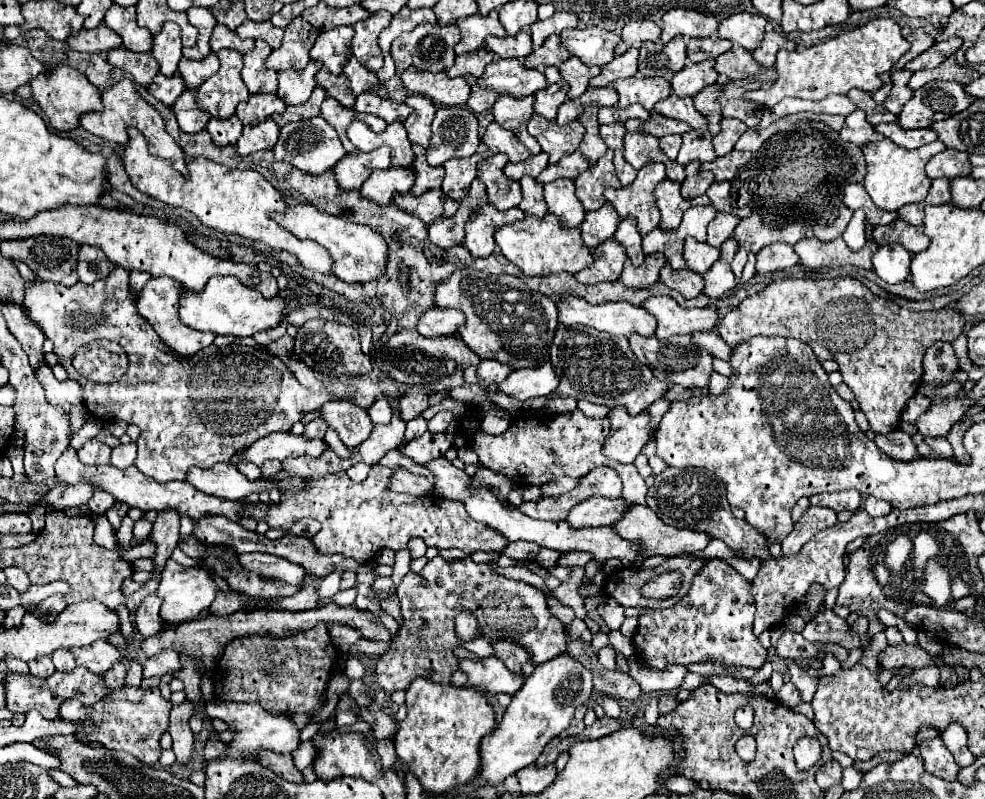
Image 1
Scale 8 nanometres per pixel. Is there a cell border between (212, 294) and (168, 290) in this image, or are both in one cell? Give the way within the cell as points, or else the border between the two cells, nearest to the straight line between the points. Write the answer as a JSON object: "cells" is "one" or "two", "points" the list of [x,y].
{"cells":"two","points":[[182,286],[179,309],[179,319],[181,320],[181,323],[183,325],[186,325],[187,327],[192,327],[197,331],[211,332],[216,335]]}

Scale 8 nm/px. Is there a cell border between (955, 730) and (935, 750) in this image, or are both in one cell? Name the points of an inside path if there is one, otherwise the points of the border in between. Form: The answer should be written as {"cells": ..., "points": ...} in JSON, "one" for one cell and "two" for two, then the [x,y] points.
{"cells":"two","points":[[939,736],[941,736],[945,747],[951,752],[952,758],[955,758],[960,768]]}

